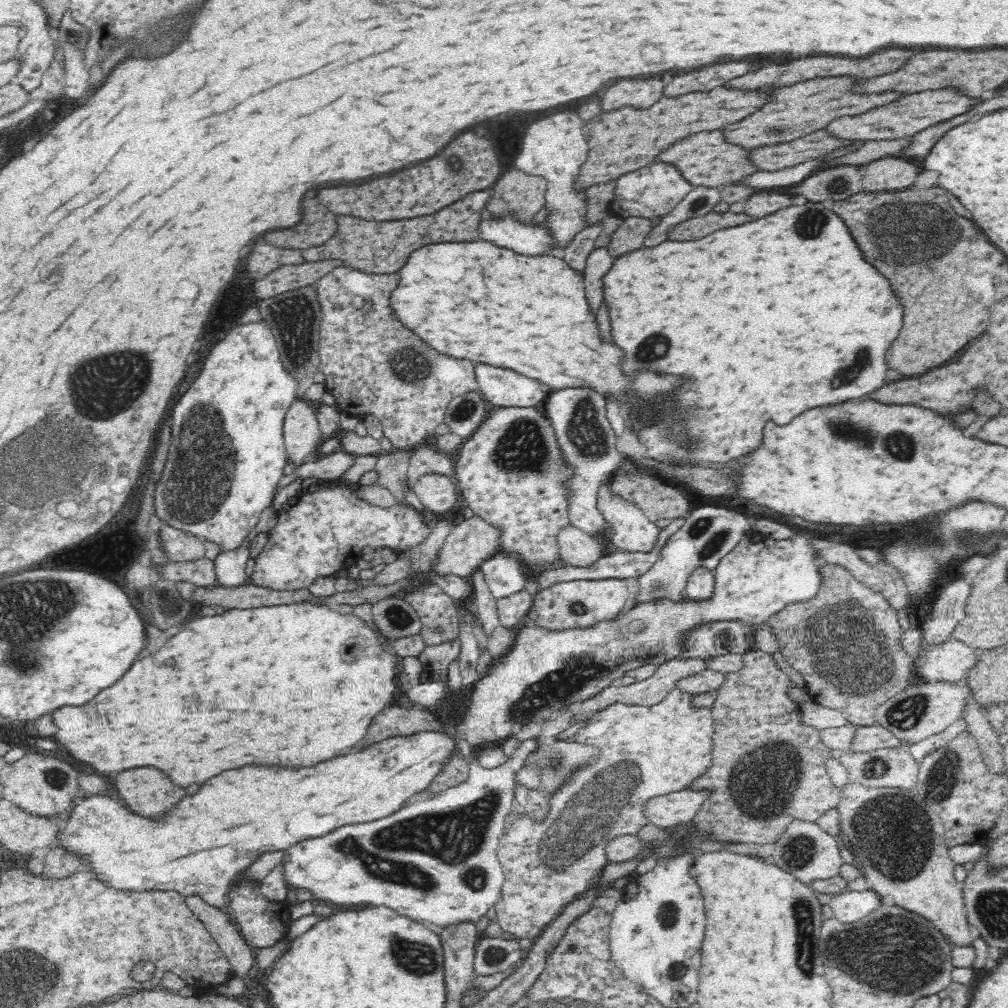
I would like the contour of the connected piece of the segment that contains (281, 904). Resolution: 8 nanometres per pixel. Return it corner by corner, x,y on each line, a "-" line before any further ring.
244,882
234,884
227,894
227,904
236,915
236,922
243,939
255,949
263,949
276,944
280,938
286,937
293,922
290,905
284,901
270,901
260,892
260,883

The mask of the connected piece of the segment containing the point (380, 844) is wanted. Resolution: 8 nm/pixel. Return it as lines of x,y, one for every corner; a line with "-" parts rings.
536,739
522,742
499,768
484,770
478,764
470,764
470,773
464,782
425,796
422,802
414,802
384,820
344,826
334,834
308,842
304,840
284,850
286,854
282,858
282,865
288,887
312,890
314,896
336,904
387,906
419,923
428,922
443,929
464,922
480,922
502,897
505,880
497,860
497,850
514,816
514,778
538,743

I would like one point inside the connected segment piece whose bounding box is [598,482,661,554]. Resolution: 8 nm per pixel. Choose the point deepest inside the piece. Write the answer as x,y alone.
632,531

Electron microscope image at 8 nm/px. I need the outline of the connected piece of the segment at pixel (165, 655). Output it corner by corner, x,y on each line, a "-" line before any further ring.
310,601
282,604
282,606
264,606
252,610
230,609
220,616
200,616
192,618
182,632
170,638
156,654
134,662
132,668
112,686
98,692
88,704
82,706
64,706
53,711
52,718
59,730
52,737
63,748
68,748
68,753
74,754
78,761
88,762
88,765
98,768
100,772
124,770
128,766
160,766
168,770
180,786
190,786
192,782
202,784
208,778
230,770
232,766
244,766
248,762
294,762
294,754
298,754
298,762
310,766
318,760
328,760
338,756
342,750
356,746
368,734
372,720
390,706
397,705
400,696
398,674
404,675
400,655
388,643
378,636
378,632
370,629
368,624
350,612
339,612
338,607
328,603
312,603

